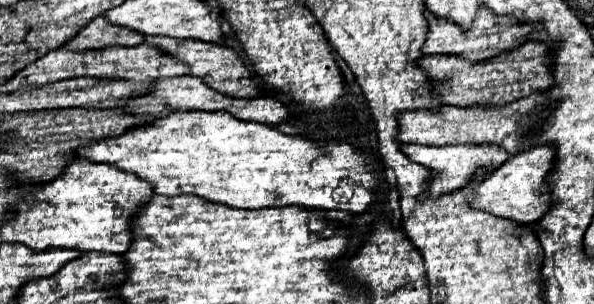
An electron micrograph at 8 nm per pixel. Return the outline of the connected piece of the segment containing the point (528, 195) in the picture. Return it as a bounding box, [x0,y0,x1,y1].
[471,148,551,224]

